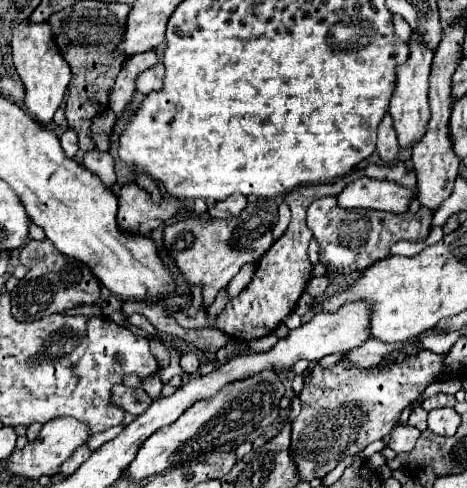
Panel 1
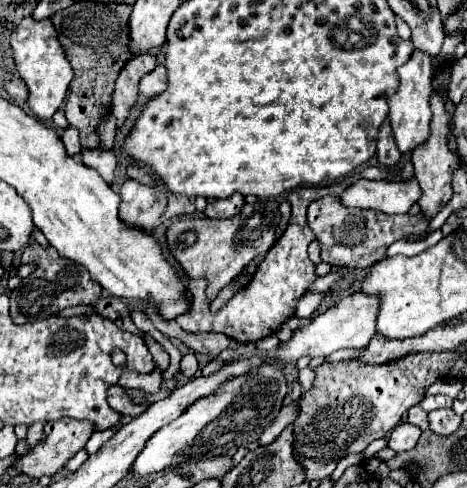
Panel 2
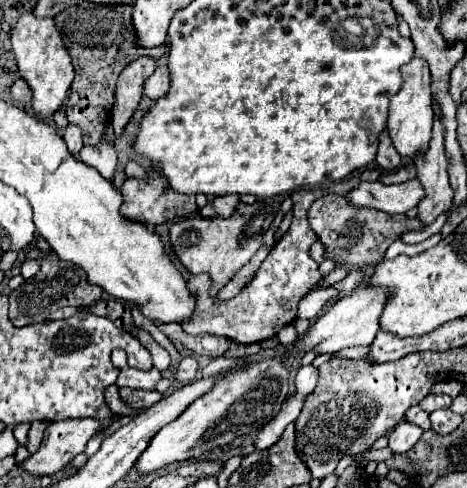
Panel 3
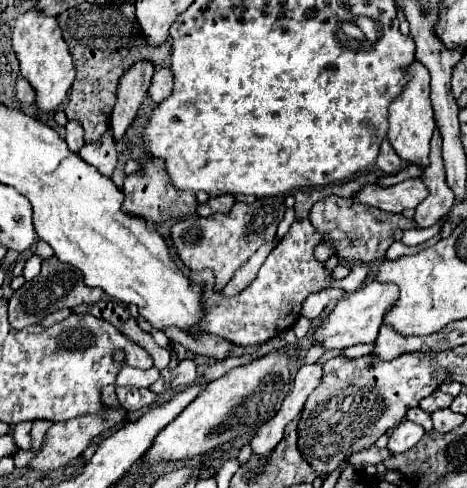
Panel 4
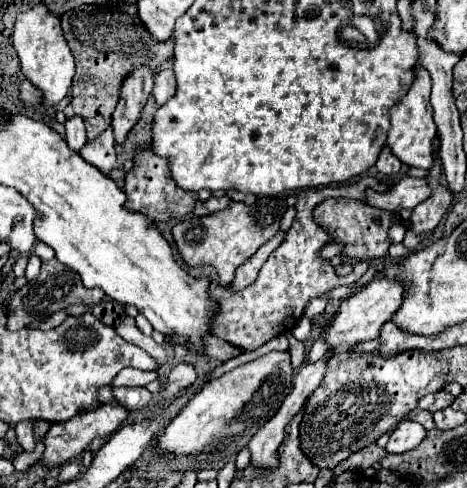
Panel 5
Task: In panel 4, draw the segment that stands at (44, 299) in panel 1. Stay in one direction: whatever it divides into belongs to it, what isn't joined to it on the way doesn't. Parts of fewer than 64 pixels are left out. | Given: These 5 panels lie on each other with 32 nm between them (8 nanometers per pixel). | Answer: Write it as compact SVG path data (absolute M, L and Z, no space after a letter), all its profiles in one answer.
M52 256L42 262L42 270L34 280L24 282L24 286L12 294L10 308L8 308L8 320L10 320L12 328L20 330L30 324L40 324L54 310L74 308L80 304L86 304L86 306L96 304L102 298L102 294L104 292L100 288L88 288L84 284L84 276L80 276L80 272L76 272L76 268L72 268L72 264L64 264L64 262L56 260L56 256Z

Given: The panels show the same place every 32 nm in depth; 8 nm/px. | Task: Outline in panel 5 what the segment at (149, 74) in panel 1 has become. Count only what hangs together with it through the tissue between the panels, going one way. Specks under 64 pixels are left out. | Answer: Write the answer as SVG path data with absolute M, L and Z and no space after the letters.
M160 70L154 76L154 88L152 88L152 96L156 100L156 104L164 104L176 90L176 80L174 80L174 72L172 70Z

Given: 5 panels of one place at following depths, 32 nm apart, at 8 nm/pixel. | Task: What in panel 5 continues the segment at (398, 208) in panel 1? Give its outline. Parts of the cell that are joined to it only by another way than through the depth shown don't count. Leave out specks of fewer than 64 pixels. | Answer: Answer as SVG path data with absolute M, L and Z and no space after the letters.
M402 178L398 184L384 192L370 190L364 192L364 200L368 206L382 208L388 212L400 212L404 208L416 208L430 196L430 188L424 178Z

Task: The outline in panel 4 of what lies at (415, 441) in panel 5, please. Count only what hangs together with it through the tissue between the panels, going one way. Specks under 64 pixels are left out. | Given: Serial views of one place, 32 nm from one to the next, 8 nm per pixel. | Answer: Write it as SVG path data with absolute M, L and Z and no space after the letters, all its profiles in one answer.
M400 422L392 434L390 434L390 442L388 442L388 450L392 454L400 454L400 452L408 452L420 438L424 436L424 428L414 424L414 422Z

